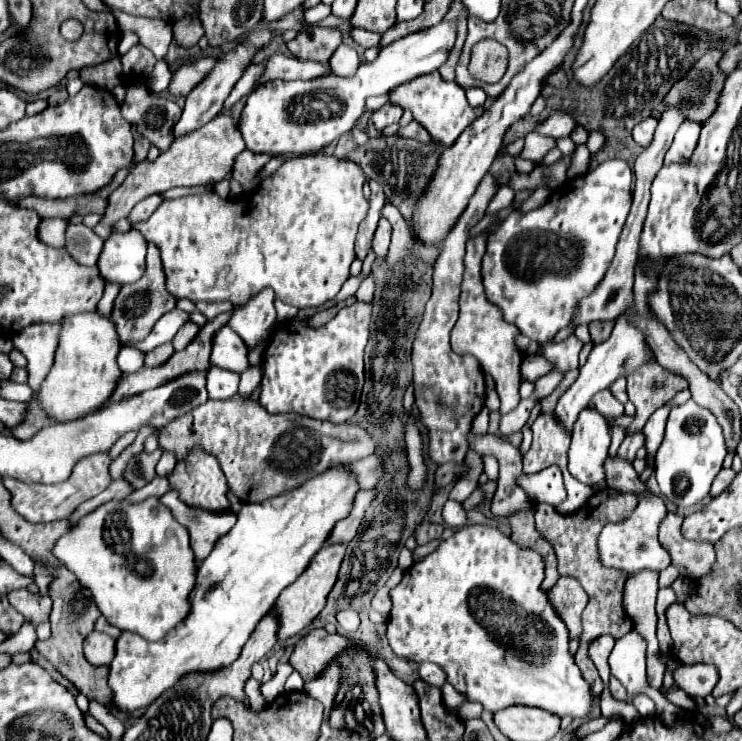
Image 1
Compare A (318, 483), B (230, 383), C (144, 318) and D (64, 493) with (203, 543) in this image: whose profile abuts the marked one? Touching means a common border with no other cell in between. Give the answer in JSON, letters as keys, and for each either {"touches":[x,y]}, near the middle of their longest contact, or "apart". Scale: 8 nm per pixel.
{"A":{"touches":[221,536]},"B":"apart","C":"apart","D":"apart"}

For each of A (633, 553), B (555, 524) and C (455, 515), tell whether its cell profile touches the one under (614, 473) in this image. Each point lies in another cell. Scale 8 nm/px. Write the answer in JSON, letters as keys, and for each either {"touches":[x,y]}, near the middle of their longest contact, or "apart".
{"A":{"touches":[644,493]},"B":{"touches":[622,491]},"C":"apart"}

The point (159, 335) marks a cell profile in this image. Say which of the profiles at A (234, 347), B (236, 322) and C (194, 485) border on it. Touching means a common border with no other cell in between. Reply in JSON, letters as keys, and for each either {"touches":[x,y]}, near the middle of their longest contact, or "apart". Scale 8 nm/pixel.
{"A":"apart","B":"apart","C":"apart"}

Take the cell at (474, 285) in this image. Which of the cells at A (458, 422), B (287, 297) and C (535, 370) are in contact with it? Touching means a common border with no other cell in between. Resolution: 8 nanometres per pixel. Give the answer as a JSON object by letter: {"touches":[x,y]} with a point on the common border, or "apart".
{"A":{"touches":[458,315]},"B":"apart","C":{"touches":[519,367]}}

